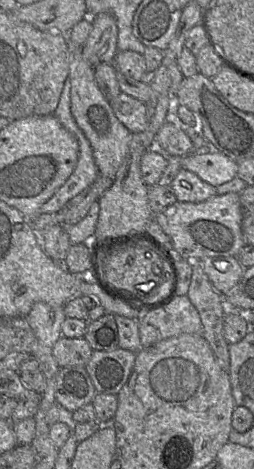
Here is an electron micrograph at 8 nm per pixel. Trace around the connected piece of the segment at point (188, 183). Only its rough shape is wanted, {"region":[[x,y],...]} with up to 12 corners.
{"region":[[181,168],[170,184],[177,201],[200,203],[215,186]]}

